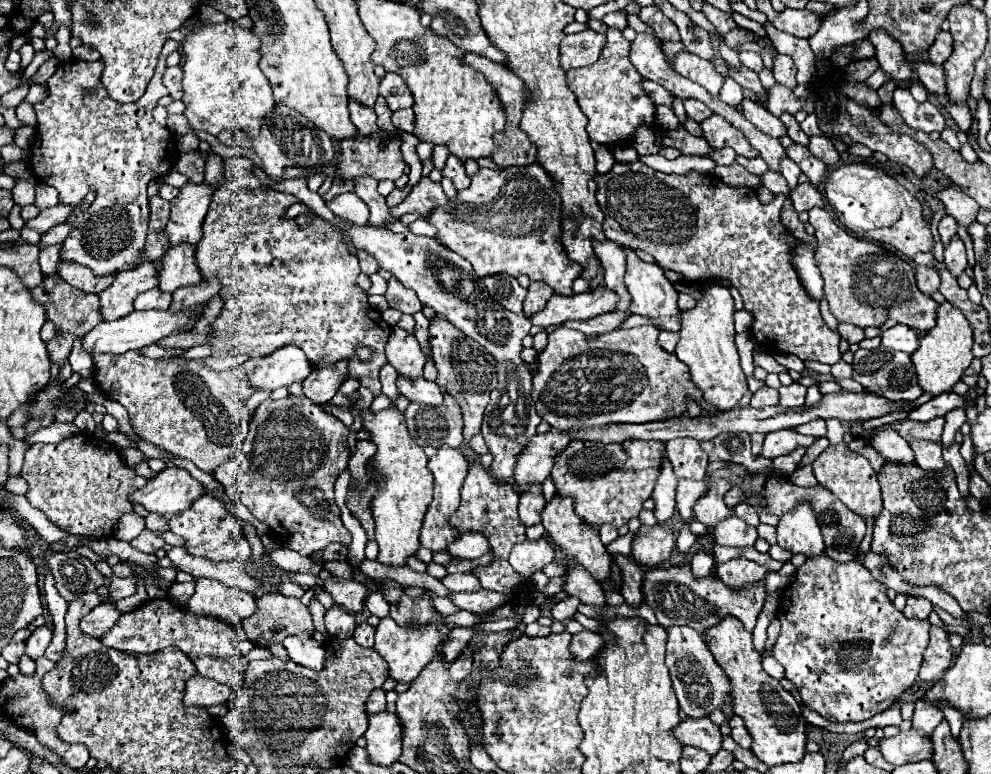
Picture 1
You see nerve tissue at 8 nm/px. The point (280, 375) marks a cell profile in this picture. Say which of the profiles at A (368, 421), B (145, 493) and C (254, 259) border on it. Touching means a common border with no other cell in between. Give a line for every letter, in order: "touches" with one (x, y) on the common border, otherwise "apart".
A: apart
B: apart
C: touches (283, 346)

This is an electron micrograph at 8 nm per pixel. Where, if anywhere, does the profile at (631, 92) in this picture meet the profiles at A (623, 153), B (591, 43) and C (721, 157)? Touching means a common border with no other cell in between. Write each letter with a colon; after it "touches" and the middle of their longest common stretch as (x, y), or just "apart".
A: touches (620, 143)
B: touches (597, 60)
C: apart

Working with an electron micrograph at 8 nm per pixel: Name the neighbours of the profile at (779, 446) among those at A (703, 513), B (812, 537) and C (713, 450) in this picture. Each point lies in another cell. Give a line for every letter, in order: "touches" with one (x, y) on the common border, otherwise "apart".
A: apart
B: apart
C: touches (766, 457)

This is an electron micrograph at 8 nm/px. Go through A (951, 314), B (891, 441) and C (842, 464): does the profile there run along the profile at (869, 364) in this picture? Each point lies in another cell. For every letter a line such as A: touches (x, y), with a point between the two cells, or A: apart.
A: touches (916, 374)
B: apart
C: apart

